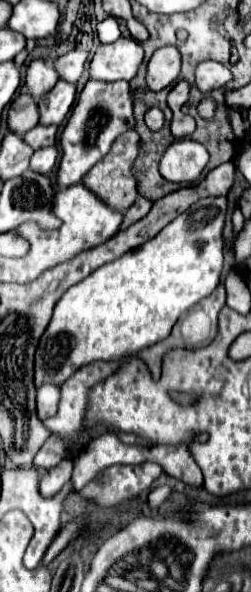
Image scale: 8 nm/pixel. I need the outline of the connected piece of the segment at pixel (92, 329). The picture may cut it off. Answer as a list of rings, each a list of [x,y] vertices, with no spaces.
[[[209,196],[195,202],[189,210],[167,224],[155,238],[141,248],[123,254],[121,258],[97,268],[85,280],[69,288],[57,302],[51,324],[47,326],[35,354],[35,384],[63,384],[77,368],[95,360],[119,360],[165,340],[171,328],[191,306],[209,296],[221,282],[223,270],[223,226],[227,216],[227,198]]]

